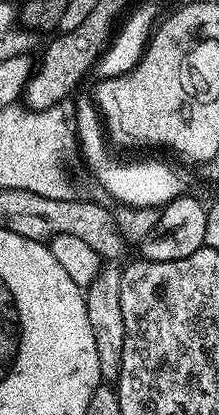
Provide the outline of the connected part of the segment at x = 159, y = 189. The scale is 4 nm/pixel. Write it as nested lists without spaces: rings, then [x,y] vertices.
[[[83,92],[75,95],[72,122],[76,142],[80,144],[82,160],[89,174],[120,204],[161,208],[183,195],[185,188],[177,172],[162,162],[124,162],[116,158],[108,144],[108,136],[93,97]]]

